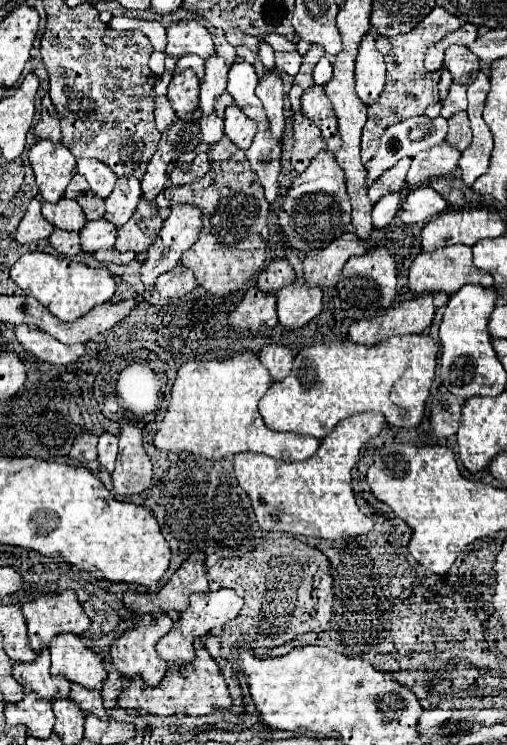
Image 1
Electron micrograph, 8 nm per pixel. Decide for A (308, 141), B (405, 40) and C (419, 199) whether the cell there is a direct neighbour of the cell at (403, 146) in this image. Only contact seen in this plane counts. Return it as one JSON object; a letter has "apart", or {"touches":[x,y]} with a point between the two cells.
{"A":"apart","B":{"touches":[385,132]},"C":"apart"}

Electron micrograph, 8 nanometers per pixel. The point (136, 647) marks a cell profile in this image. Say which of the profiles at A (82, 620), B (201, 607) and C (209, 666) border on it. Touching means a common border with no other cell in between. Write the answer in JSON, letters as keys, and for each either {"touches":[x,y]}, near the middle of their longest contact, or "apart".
{"A":"apart","B":{"touches":[159,654]},"C":{"touches":[146,683]}}

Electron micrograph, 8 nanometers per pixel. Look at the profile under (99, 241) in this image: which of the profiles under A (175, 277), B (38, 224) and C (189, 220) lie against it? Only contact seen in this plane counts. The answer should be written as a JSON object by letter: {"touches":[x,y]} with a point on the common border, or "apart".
{"A":"apart","B":"apart","C":"apart"}

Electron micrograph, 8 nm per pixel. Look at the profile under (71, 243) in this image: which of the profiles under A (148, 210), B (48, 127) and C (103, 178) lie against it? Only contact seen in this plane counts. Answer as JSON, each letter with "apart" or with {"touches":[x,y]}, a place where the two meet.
{"A":"apart","B":"apart","C":"apart"}

